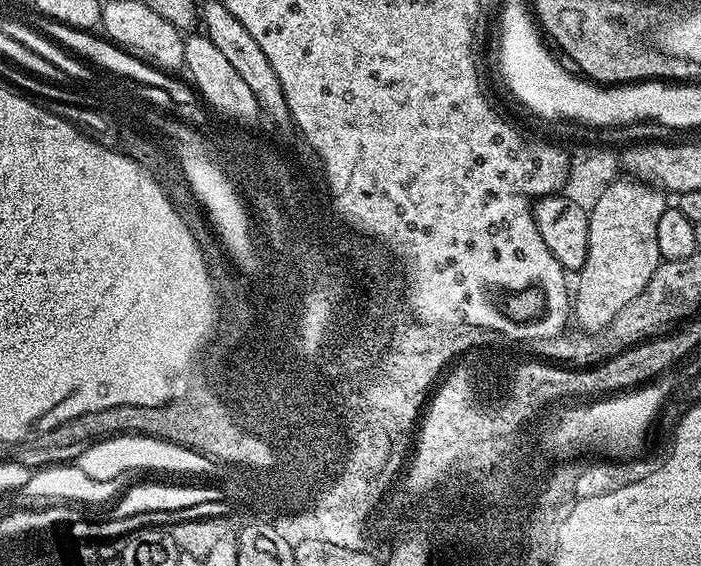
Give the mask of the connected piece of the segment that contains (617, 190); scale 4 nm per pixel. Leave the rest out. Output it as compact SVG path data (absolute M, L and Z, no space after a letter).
M617 178L602 193L602 198L588 213L588 245L586 262L578 270L580 276L574 280L574 320L588 334L599 334L606 326L616 324L624 311L626 302L642 294L646 282L650 282L654 270L662 263L658 250L658 218L662 218L666 207L665 193L661 189L645 184L635 178Z

